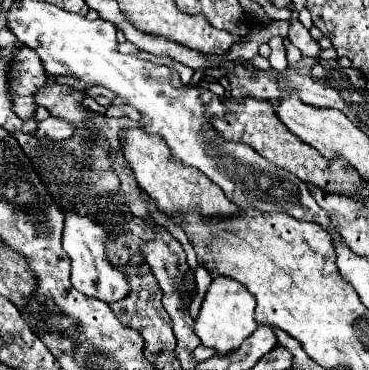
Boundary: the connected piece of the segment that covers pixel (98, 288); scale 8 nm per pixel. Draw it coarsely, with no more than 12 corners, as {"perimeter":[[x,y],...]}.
{"perimeter":[[65,213],[63,249],[71,283],[105,303],[129,293],[105,257],[105,229]]}

